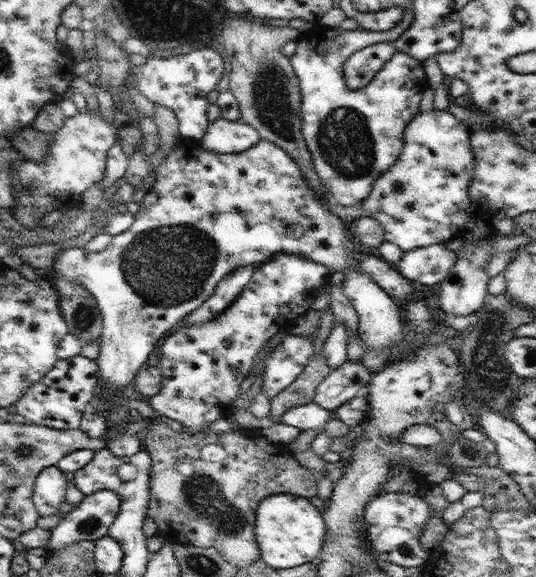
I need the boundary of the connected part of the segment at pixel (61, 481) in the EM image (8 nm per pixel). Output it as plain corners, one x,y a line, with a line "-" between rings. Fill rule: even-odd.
57,464
43,468
38,473
32,496
38,516
59,513
60,504
66,501
67,486
68,479

